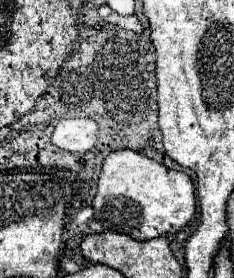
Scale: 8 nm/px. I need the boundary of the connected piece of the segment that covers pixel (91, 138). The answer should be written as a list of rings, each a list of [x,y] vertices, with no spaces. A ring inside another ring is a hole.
[[[63,119],[55,127],[53,143],[61,149],[91,151],[97,145],[99,127],[93,119]]]

